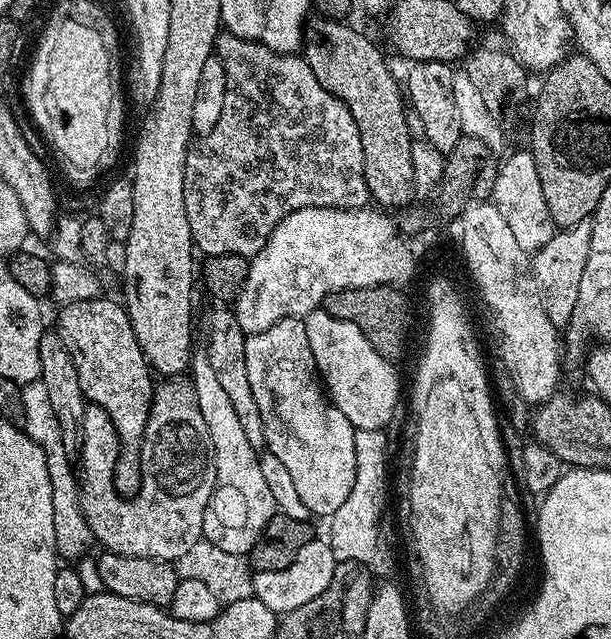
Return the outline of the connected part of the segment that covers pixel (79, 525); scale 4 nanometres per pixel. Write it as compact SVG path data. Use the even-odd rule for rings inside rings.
M34 380L31 384L22 385L25 402L25 418L22 427L27 436L41 446L49 462L49 482L53 482L53 538L55 550L63 562L79 560L93 545L93 537L89 530L89 522L85 522L85 514L79 501L80 477L73 467L72 457L65 450L65 442L61 434L61 426L53 414L53 406L49 403L49 394L45 391L43 381ZM72 468L72 469L71 469Z

